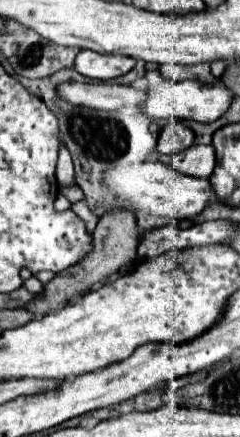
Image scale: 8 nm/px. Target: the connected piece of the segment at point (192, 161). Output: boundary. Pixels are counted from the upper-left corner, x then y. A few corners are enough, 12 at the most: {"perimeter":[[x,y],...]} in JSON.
{"perimeter":[[191,145],[171,165],[207,179],[215,169],[213,145]]}

